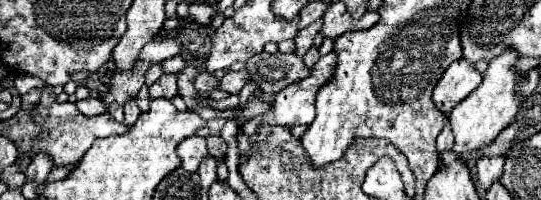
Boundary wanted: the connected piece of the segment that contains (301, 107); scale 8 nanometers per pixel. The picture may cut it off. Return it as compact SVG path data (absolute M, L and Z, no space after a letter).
M329 53L329 55L321 57L321 59L315 63L315 67L313 67L311 77L305 77L305 79L299 81L299 83L291 83L289 87L285 87L283 91L279 91L279 93L275 95L275 99L273 99L269 111L263 113L263 117L259 117L259 119L263 119L263 121L257 121L257 117L253 117L251 121L245 121L245 125L241 127L241 133L247 135L247 137L253 137L253 135L257 133L259 125L263 125L263 123L267 123L267 125L283 125L283 127L309 125L309 123L313 121L313 117L315 117L315 93L317 93L319 87L331 77L331 71L333 71L333 67L335 67L335 59L337 59L335 53Z

